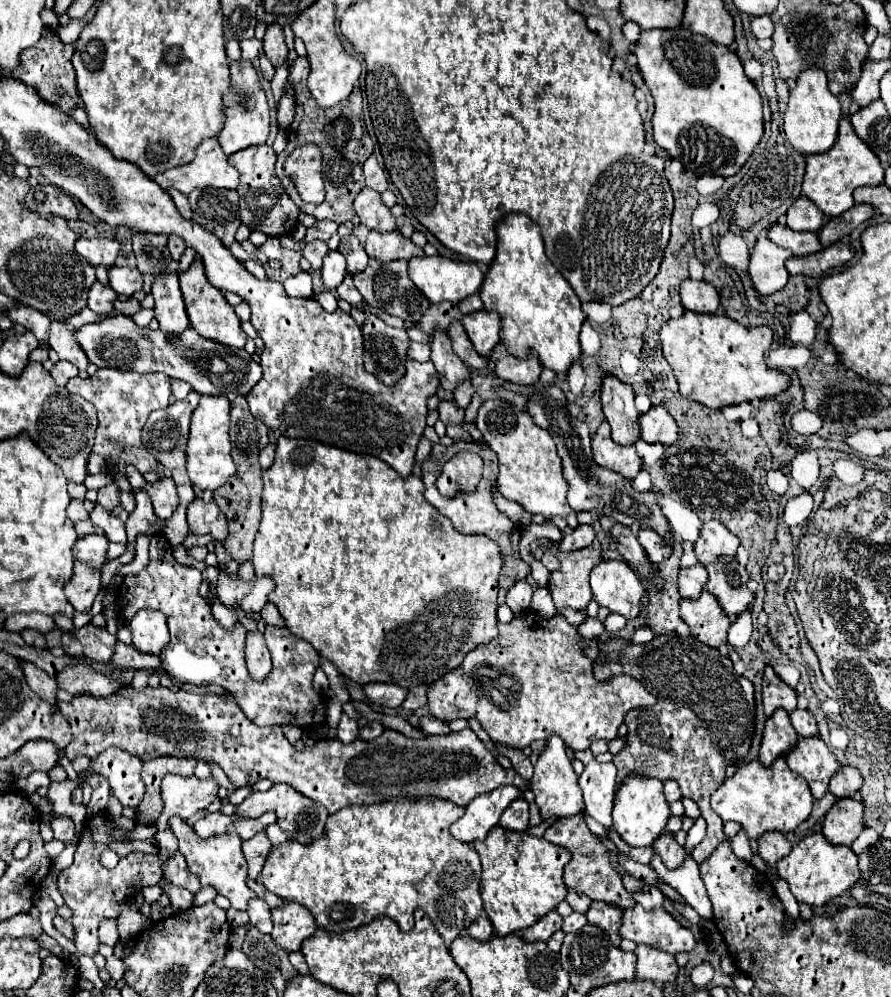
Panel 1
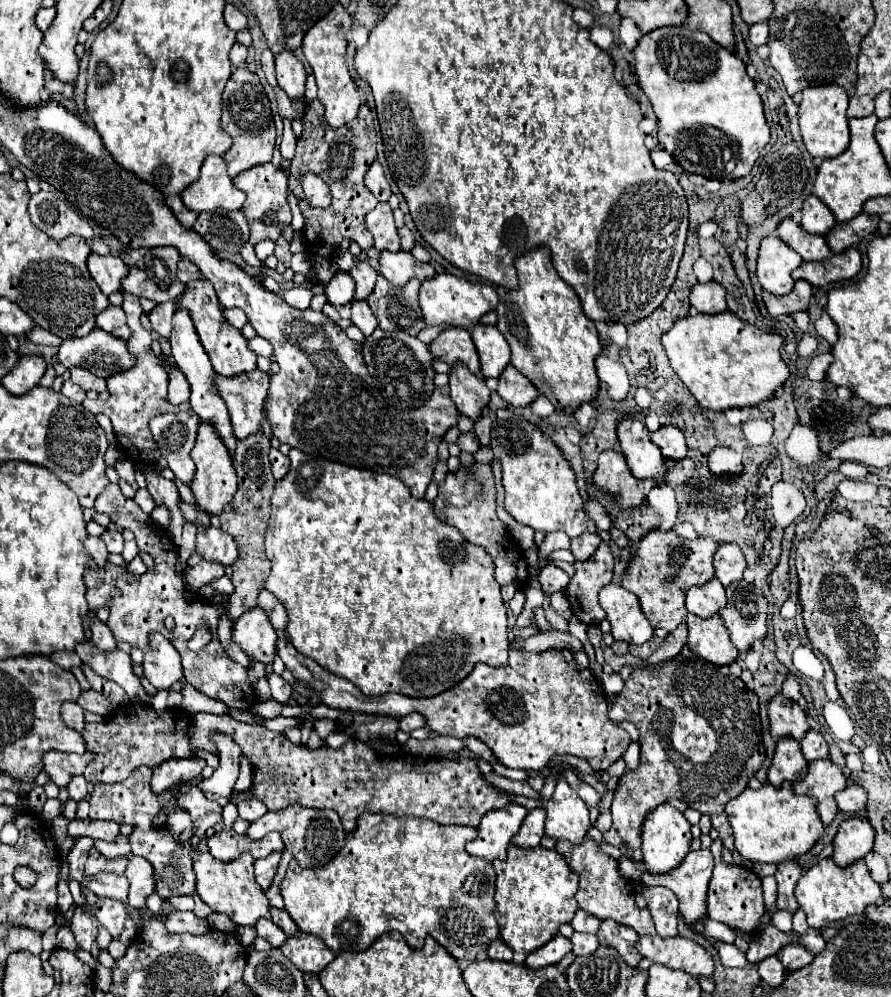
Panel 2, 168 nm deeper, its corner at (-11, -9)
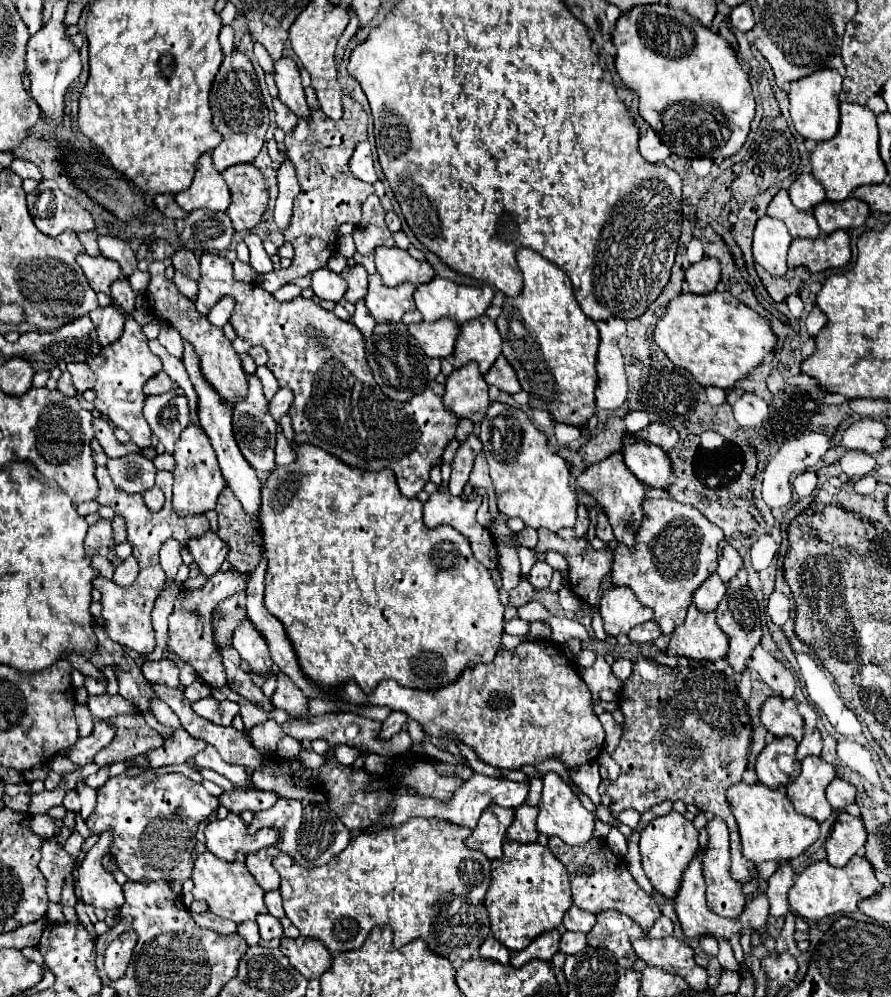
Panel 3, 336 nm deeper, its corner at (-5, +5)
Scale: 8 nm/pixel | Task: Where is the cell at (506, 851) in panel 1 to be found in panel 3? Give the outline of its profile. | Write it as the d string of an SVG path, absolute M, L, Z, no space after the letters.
M504 842L504 858L492 862L492 882L484 898L490 932L508 950L524 950L528 942L544 932L556 930L572 906L570 876L566 866L542 844Z

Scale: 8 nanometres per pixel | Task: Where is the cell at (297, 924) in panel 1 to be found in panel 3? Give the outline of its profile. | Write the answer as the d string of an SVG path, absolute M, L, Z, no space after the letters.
M302 936L296 938L296 940L282 938L280 950L290 960L292 968L298 970L306 980L320 978L332 966L328 948L322 946L320 942L306 940Z

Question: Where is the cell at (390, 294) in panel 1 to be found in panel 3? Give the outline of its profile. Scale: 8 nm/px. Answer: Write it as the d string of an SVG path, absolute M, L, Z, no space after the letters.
M372 274L368 278L368 294L364 298L368 312L374 316L378 324L396 324L402 316L414 310L414 294L416 286L404 282L396 288L388 288L382 284L380 274Z

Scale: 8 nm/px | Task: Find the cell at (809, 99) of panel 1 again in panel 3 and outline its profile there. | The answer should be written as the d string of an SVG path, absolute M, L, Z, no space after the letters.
M818 70L816 74L810 74L808 78L800 78L792 82L788 98L790 98L790 116L800 136L812 138L816 142L830 140L838 132L840 124L840 100L838 94L842 90L842 76L834 70Z

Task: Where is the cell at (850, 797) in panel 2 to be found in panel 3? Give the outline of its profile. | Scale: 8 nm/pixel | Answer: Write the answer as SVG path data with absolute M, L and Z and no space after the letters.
M834 778L826 790L826 798L828 798L832 810L842 810L844 806L852 804L854 796L856 796L856 788L840 778Z

